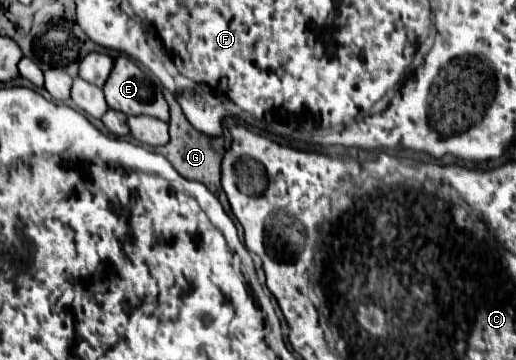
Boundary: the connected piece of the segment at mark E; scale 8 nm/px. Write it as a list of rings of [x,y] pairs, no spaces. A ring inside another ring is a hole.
[[[118,56],[114,60],[114,68],[112,68],[112,74],[110,78],[106,80],[104,84],[104,96],[106,96],[106,102],[112,110],[120,110],[128,116],[152,116],[152,118],[158,118],[162,122],[168,122],[170,120],[170,114],[168,114],[168,104],[162,96],[162,88],[160,84],[154,84],[130,58],[126,56]]]

